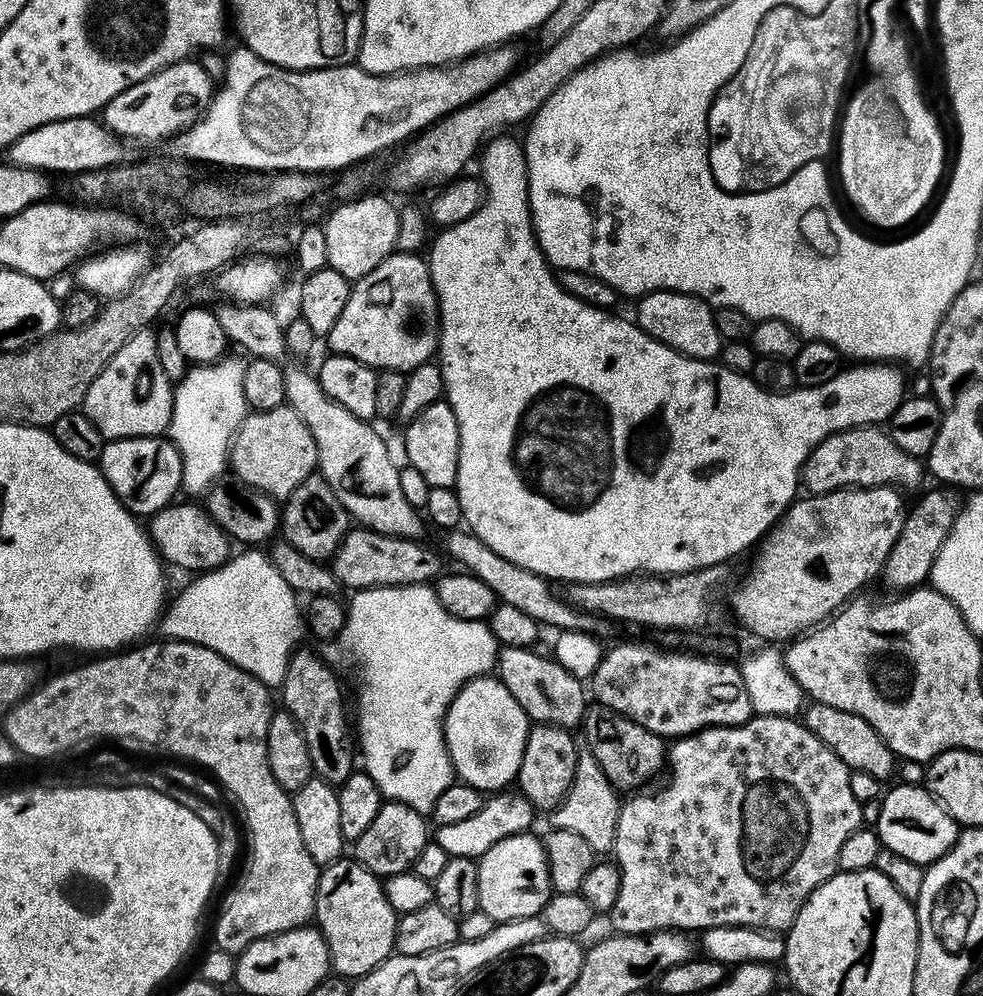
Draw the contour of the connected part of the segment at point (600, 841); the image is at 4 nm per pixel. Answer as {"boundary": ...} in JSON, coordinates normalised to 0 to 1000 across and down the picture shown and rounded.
{"boundary":[[[589,750],[581,793],[570,810],[558,818],[558,828],[562,831],[583,833],[595,841],[608,857],[620,856],[624,849],[625,837],[628,835],[628,821],[631,816],[632,806],[628,799],[628,792],[616,781],[616,777],[612,776],[612,771],[598,751]]]}

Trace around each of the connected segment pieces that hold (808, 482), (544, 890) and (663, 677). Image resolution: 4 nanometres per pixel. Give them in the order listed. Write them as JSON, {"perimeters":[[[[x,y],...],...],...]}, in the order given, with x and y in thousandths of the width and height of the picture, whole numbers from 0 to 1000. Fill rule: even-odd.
{"perimeters":[[[[895,428],[862,430],[848,434],[822,457],[816,486],[823,495],[847,494],[854,490],[892,490],[910,488],[917,492],[932,490],[942,479],[942,470],[933,459],[914,452],[902,433]]],[[[536,834],[511,841],[511,845],[503,845],[503,849],[487,860],[484,868],[487,915],[498,918],[498,922],[506,926],[549,920],[555,906],[564,898],[553,844],[548,838],[541,838],[540,834]]],[[[627,647],[611,658],[600,681],[600,695],[605,706],[620,710],[657,733],[677,741],[691,741],[712,735],[716,731],[742,731],[758,727],[767,716],[763,697],[757,691],[752,670],[740,667],[737,661],[724,657],[703,659],[700,655],[674,655],[659,647]]]]}

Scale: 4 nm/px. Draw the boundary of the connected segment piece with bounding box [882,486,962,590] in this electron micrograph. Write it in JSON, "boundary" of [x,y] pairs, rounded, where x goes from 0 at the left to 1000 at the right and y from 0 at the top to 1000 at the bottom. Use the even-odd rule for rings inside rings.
{"boundary":[[[964,488],[951,489],[946,491],[929,510],[927,507],[923,511],[918,524],[918,536],[914,536],[914,544],[909,544],[899,565],[897,582],[905,589],[911,590],[910,592],[935,590],[947,579],[950,560],[954,560],[954,552],[958,552],[958,544],[962,544],[977,515],[978,495]]]}

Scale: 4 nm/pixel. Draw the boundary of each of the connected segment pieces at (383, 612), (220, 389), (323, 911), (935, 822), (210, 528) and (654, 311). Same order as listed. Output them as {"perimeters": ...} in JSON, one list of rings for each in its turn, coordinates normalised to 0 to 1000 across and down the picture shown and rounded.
{"perimeters":[[[[410,586],[408,590],[368,590],[359,593],[357,598],[358,603],[353,603],[352,606],[348,644],[350,643],[351,653],[358,655],[363,669],[366,670],[366,700],[362,703],[362,715],[366,718],[364,751],[368,756],[369,774],[374,775],[376,781],[380,781],[380,785],[385,785],[385,793],[390,797],[392,804],[404,803],[426,815],[438,816],[442,805],[446,805],[446,800],[450,798],[450,793],[454,793],[462,785],[460,762],[456,760],[456,750],[452,747],[452,722],[456,716],[456,710],[470,688],[478,686],[479,683],[485,683],[487,679],[497,678],[506,670],[505,642],[493,623],[462,620],[462,616],[455,614],[448,601],[444,599],[443,589],[433,586]]],[[[229,359],[227,361],[220,362],[219,365],[205,365],[202,367],[192,368],[191,374],[187,377],[184,382],[178,387],[175,396],[175,424],[173,427],[173,441],[176,446],[178,446],[181,453],[183,453],[183,459],[185,460],[185,490],[189,495],[192,494],[192,499],[203,500],[211,495],[212,491],[216,489],[217,486],[221,485],[225,481],[224,478],[234,466],[234,451],[236,448],[236,442],[240,438],[240,433],[244,431],[244,426],[248,422],[249,418],[253,417],[254,411],[252,405],[250,404],[250,396],[246,396],[246,380],[248,379],[248,366],[249,362],[245,361],[235,361],[235,359]]],[[[347,861],[327,870],[321,891],[320,931],[326,933],[334,951],[334,967],[337,975],[351,982],[365,982],[379,976],[389,965],[400,959],[403,951],[403,925],[405,918],[397,910],[391,897],[388,881],[372,873],[360,861]]],[[[916,787],[898,796],[889,834],[902,854],[918,857],[918,861],[926,861],[926,865],[943,869],[967,853],[979,831],[943,790],[933,787]]],[[[176,504],[168,508],[165,512],[161,512],[150,523],[149,533],[151,541],[155,543],[159,553],[163,556],[163,561],[168,567],[176,566],[179,570],[188,570],[189,573],[195,574],[191,576],[202,576],[205,574],[216,574],[220,570],[225,570],[227,566],[237,557],[238,546],[233,542],[232,537],[226,532],[226,528],[222,528],[222,524],[218,524],[218,520],[212,514],[211,509],[201,507],[199,504],[191,504],[195,506],[183,506],[184,504]]],[[[661,293],[650,298],[645,324],[654,333],[686,352],[707,361],[727,362],[731,358],[734,342],[730,327],[726,327],[726,312],[720,302],[700,293]]]]}

